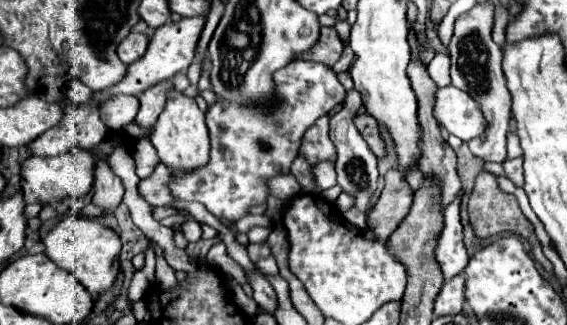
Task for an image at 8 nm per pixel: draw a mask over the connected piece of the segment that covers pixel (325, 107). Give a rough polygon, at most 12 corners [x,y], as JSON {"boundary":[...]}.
{"boundary":[[293,60],[279,104],[219,98],[211,160],[177,172],[179,200],[237,222],[289,172],[303,132],[345,98],[335,72]]}

